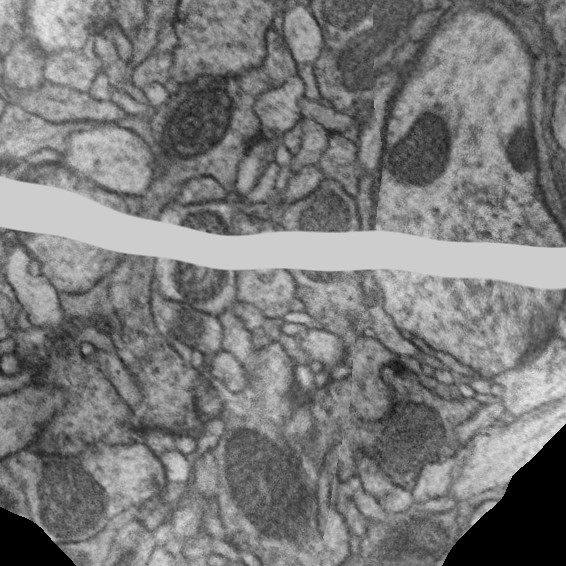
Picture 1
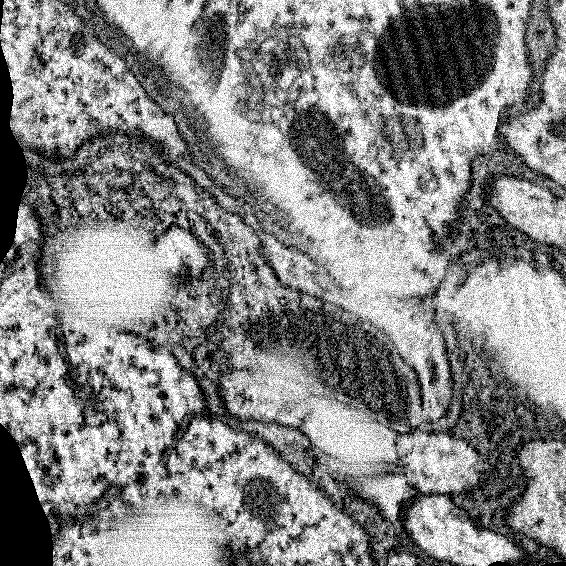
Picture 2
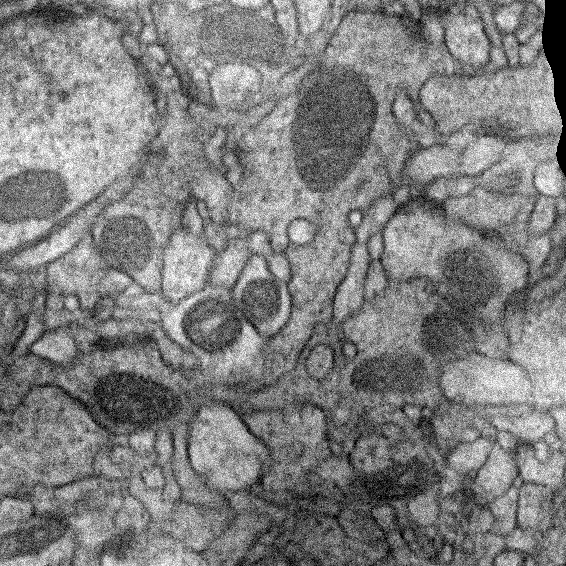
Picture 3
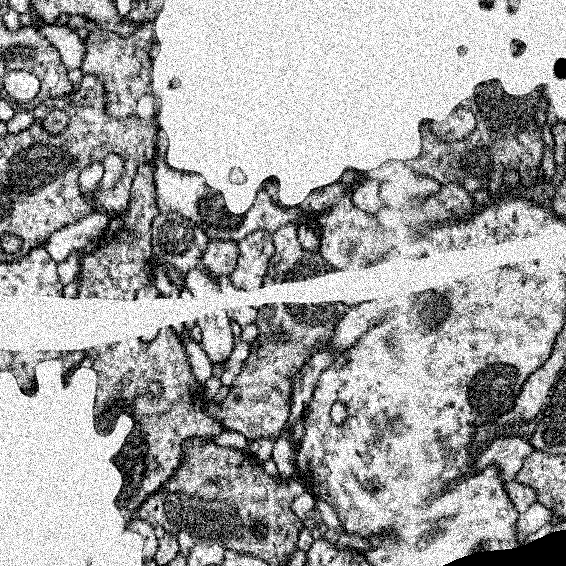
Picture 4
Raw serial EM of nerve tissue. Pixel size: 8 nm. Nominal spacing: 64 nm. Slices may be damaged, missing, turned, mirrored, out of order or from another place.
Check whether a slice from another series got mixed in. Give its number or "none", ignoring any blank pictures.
2

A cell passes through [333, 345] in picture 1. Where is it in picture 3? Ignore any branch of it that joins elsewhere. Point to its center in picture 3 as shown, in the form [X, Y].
[210, 186]

